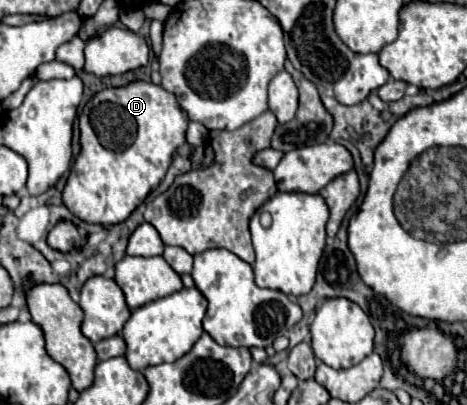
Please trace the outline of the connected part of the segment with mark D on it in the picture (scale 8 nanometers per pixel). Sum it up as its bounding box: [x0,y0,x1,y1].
[62,80,188,226]

